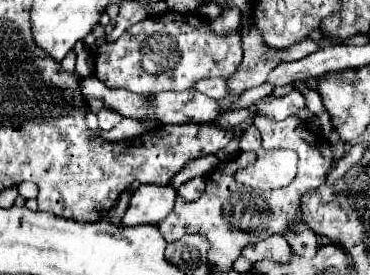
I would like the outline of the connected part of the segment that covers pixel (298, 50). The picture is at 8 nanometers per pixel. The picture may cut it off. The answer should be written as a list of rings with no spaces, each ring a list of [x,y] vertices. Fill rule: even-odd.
[[[244,23],[240,29],[242,33],[242,45],[244,45],[244,59],[242,65],[238,67],[236,73],[232,73],[226,83],[228,83],[228,93],[230,95],[240,95],[242,91],[262,85],[268,77],[268,73],[284,61],[296,61],[302,59],[314,51],[318,51],[318,45],[314,39],[330,39],[322,33],[316,37],[304,39],[302,43],[296,43],[288,49],[270,49],[258,29],[254,29],[254,23]]]

